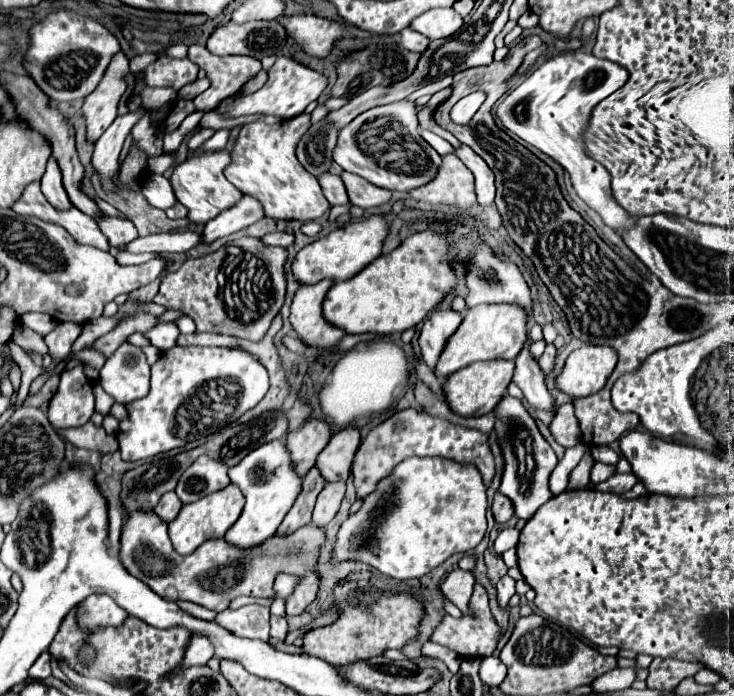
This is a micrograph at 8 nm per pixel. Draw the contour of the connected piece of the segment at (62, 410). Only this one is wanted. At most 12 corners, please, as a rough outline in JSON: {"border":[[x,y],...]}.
{"border":[[85,365],[61,373],[49,401],[53,427],[79,427],[95,413]]}

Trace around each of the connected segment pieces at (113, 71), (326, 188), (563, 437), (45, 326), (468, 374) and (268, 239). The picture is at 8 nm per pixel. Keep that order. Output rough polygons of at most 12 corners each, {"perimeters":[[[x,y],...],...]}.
{"perimeters":[[[113,55],[99,87],[85,97],[86,140],[95,143],[118,116],[129,73]],[[339,175],[317,177],[331,205],[347,203],[347,191]],[[573,403],[559,407],[551,435],[563,447],[581,441]],[[23,313],[21,323],[39,335],[57,325],[45,313]],[[513,361],[475,363],[449,375],[443,393],[453,413],[495,409]],[[269,233],[263,237],[267,245],[289,247],[293,233]]]}

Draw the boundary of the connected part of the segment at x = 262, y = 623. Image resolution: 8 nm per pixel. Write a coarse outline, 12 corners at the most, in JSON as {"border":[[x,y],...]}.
{"border":[[269,607],[225,609],[215,621],[233,635],[269,641]]}

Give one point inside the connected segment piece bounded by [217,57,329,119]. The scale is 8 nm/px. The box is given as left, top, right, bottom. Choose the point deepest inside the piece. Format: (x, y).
(291, 86)

